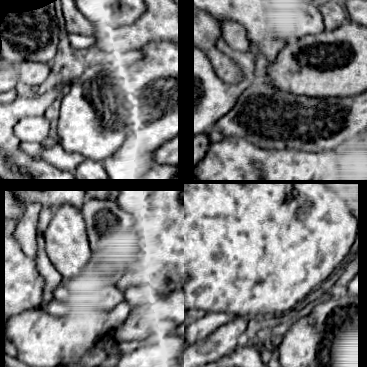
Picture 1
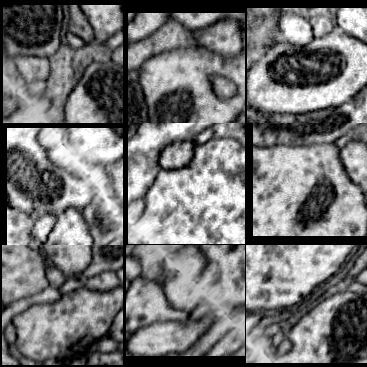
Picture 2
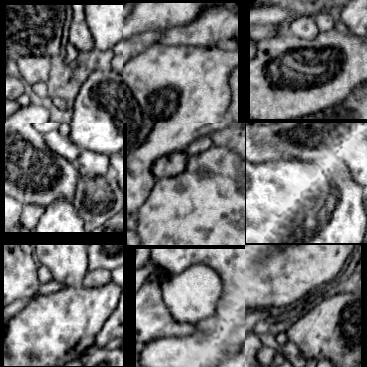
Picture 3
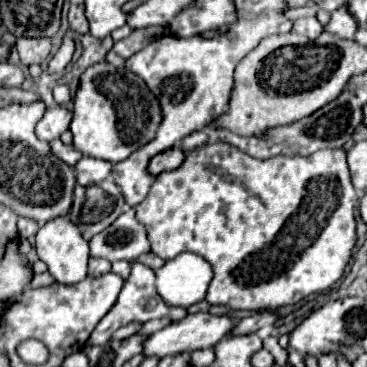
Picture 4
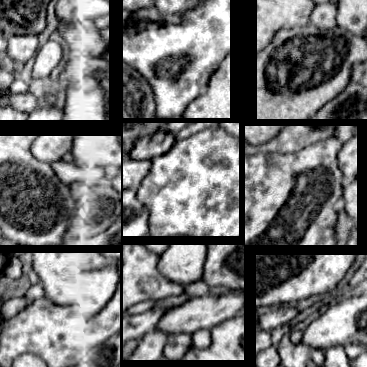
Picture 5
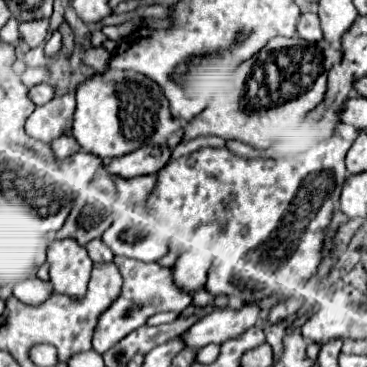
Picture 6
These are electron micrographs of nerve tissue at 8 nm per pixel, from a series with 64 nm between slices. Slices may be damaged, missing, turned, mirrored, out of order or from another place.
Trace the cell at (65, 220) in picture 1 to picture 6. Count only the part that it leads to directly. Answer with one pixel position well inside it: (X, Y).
(70, 267)

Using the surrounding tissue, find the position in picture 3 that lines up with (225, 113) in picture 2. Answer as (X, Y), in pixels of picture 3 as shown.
(213, 113)

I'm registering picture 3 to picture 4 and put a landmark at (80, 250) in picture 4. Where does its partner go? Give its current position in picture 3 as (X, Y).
(79, 254)

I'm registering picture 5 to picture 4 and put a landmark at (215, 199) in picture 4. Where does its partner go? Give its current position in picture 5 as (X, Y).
(209, 182)

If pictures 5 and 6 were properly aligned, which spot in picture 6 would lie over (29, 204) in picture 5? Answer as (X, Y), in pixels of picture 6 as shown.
(38, 184)

